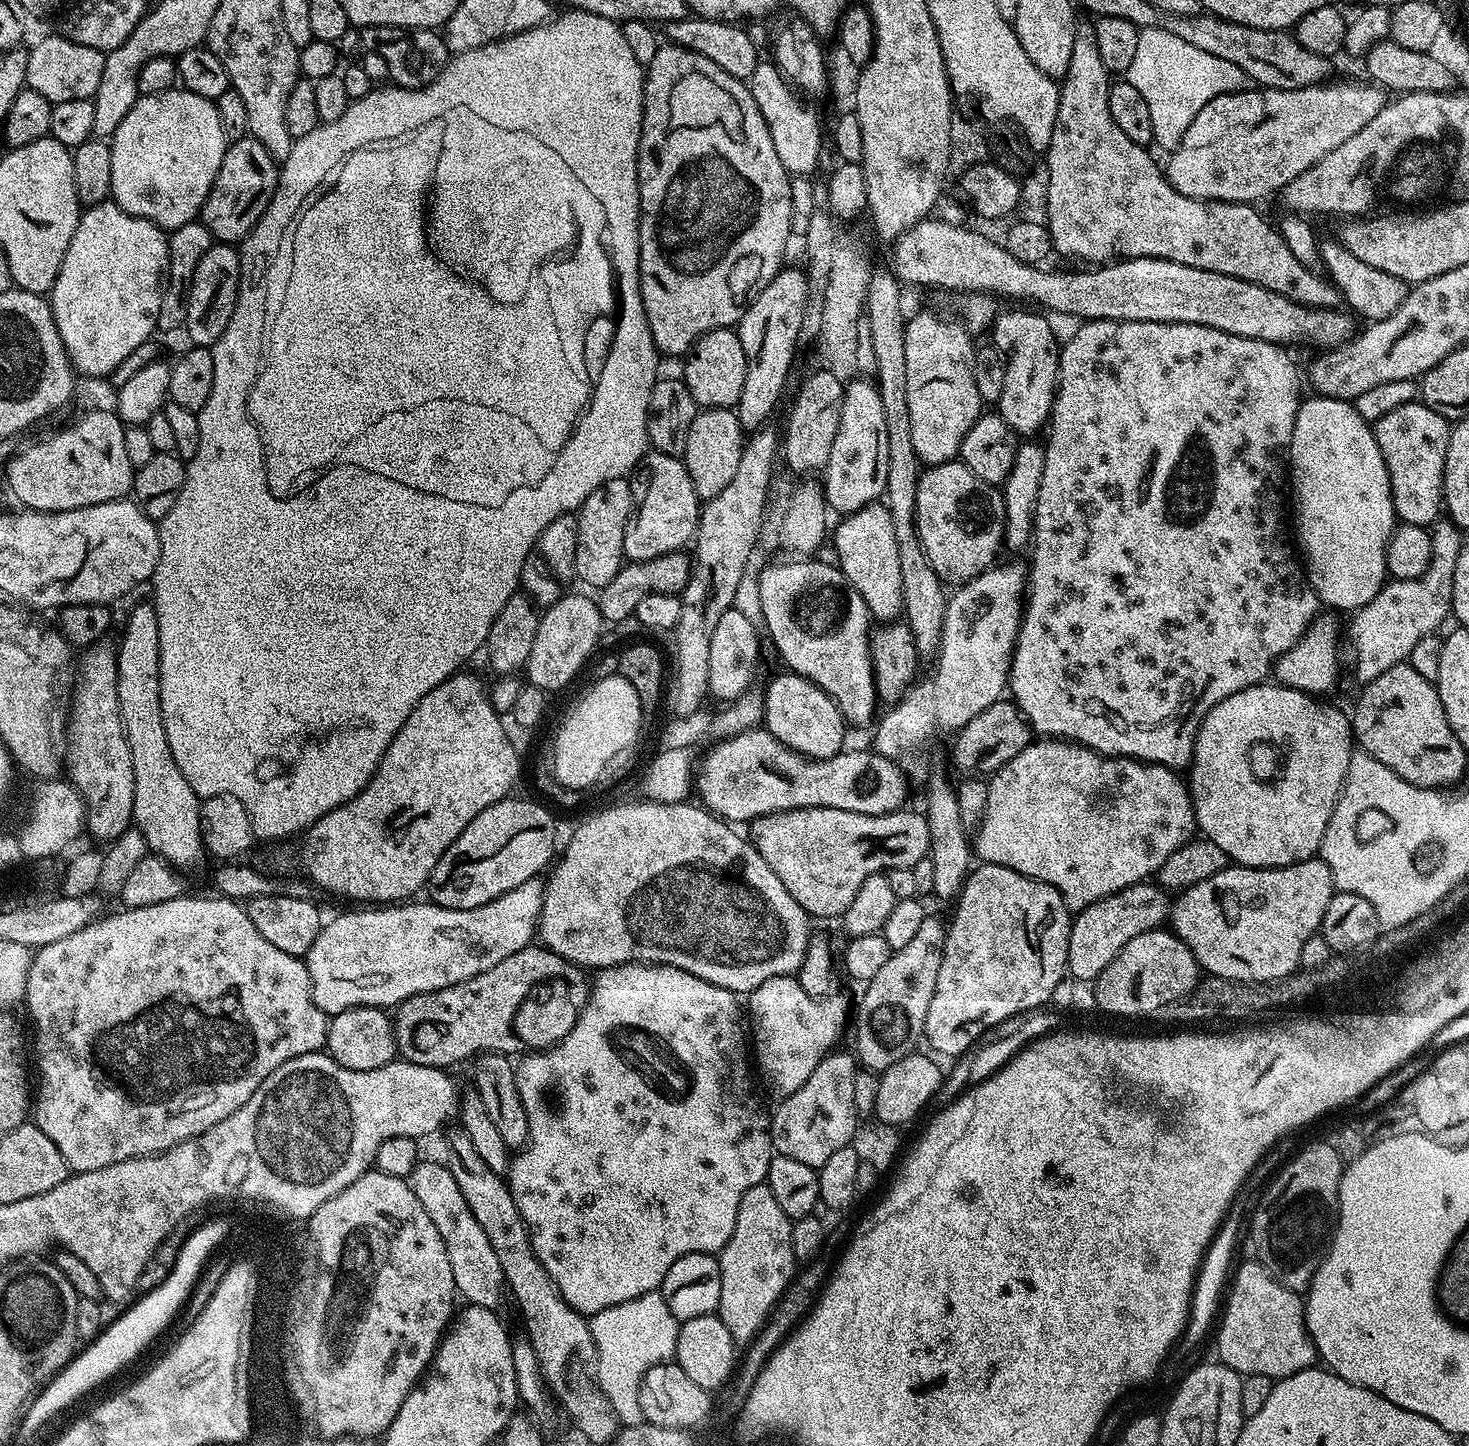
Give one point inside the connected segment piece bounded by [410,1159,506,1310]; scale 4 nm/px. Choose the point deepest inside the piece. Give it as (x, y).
(478, 1275)

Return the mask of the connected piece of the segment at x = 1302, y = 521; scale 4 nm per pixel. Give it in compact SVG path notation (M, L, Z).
M1319 394L1309 397L1300 405L1292 441L1286 449L1286 464L1290 469L1290 508L1296 511L1294 540L1306 569L1308 583L1316 591L1321 605L1328 607L1329 604L1337 608L1332 609L1337 613L1352 614L1383 590L1388 576L1386 550L1398 523L1390 474L1386 470L1382 450L1378 450L1373 425L1358 414L1355 403Z

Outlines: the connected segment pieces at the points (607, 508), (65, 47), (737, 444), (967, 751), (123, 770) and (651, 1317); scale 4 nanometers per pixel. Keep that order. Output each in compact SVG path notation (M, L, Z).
M625 478L602 482L575 513L576 553L574 566L576 580L602 590L619 574L626 563L622 538L626 538L626 522L632 509L632 486Z
M62 34L48 36L28 48L26 62L26 85L42 94L54 105L58 102L78 102L91 100L102 82L102 66L105 53L94 50L94 46L82 46Z
M700 408L697 411L694 422L690 422L690 434L686 434L686 450L682 459L701 501L707 502L726 490L726 485L733 480L738 470L745 439L746 430L733 409Z
M1002 698L994 702L994 706L986 706L982 714L970 718L966 726L955 733L952 744L952 760L960 774L979 774L981 777L991 777L1010 758L1014 758L1034 739L1032 727L1025 720L1024 715L1016 708L1011 699Z
M108 642L91 645L83 653L84 661L80 664L80 681L76 684L76 697L70 700L70 719L66 724L66 776L71 783L75 784L80 795L84 798L86 805L86 828L90 833L93 832L98 839L103 842L111 842L117 840L123 832L129 831L130 825L133 823L132 807L134 806L134 766L130 758L130 746L128 745L128 736L124 732L124 723L120 717L120 703L118 702L118 690L116 689L116 648L108 645Z
M659 1291L639 1296L630 1302L610 1306L590 1317L590 1323L596 1339L596 1383L606 1394L606 1398L612 1409L615 1410L621 1425L642 1424L645 1419L642 1414L642 1405L638 1402L640 1383L646 1370L650 1370L650 1366L664 1364L675 1357L680 1324L674 1318L674 1314L670 1314L670 1306L666 1306Z

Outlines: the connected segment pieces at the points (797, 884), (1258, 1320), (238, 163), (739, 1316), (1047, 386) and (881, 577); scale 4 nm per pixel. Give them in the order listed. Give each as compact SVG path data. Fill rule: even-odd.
M795 808L789 812L775 812L774 814L759 816L756 820L751 821L752 836L750 835L750 843L758 850L758 854L762 854L762 858L766 858L766 866L770 866L770 870L774 870L774 874L778 874L778 878L782 878L782 886L786 886L786 890L790 890L790 898L794 898L794 902L798 902L798 906L802 906L802 910L806 910L809 917L836 916L836 918L840 918L843 917L846 906L850 906L850 902L854 902L854 894L858 894L858 890L862 887L862 882L866 882L866 878L870 878L879 872L886 874L891 868L912 869L919 859L927 857L928 847L932 845L928 817L920 810L908 811L887 812L877 816L874 814L858 814L850 810L838 810L837 808Z
M1249 1258L1238 1268L1230 1280L1232 1293L1227 1293L1218 1320L1220 1333L1216 1336L1216 1348L1220 1351L1219 1363L1233 1368L1241 1377L1262 1374L1273 1382L1313 1367L1318 1357L1308 1328L1304 1325L1301 1293L1292 1292L1279 1284L1255 1259Z
M249 135L231 141L222 158L222 166L218 166L218 178L214 178L214 186L210 186L210 194L200 211L199 223L210 230L213 241L239 245L266 210L276 189L277 179L278 162L266 150L266 146L262 146L262 142Z
M767 1182L750 1186L750 1190L742 1194L742 1202L738 1202L738 1218L734 1222L734 1234L730 1234L726 1246L718 1253L722 1270L722 1298L718 1315L720 1321L730 1330L732 1341L737 1346L747 1346L755 1339L772 1309L793 1281L798 1261L792 1245L792 1225L793 1221L788 1219L786 1210L778 1206L774 1199L774 1190L770 1190Z
M1016 306L1013 312L1001 311L992 321L991 347L1002 354L1006 366L1006 382L1002 382L1002 394L998 401L998 415L1020 438L1032 438L1036 431L1049 423L1052 402L1056 395L1056 377L1060 375L1060 349L1052 324L1047 315L1023 312Z
M883 503L867 504L862 510L847 513L844 520L836 528L835 563L840 572L862 594L862 602L866 602L869 617L876 622L892 622L904 611L904 595L902 594L902 565L898 563L898 542L894 538L894 526Z

